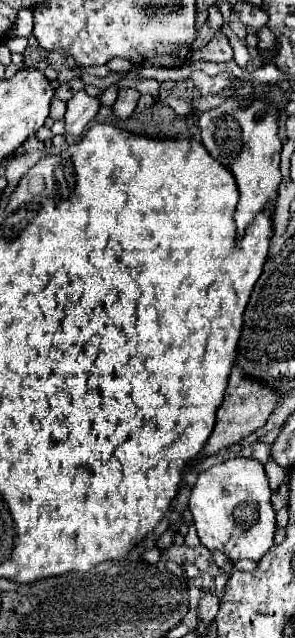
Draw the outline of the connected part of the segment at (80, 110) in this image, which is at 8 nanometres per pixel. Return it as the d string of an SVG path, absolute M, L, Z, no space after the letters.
M78 91L70 101L68 101L68 111L66 111L66 133L80 137L84 127L94 119L98 113L98 99L90 97L86 91Z

